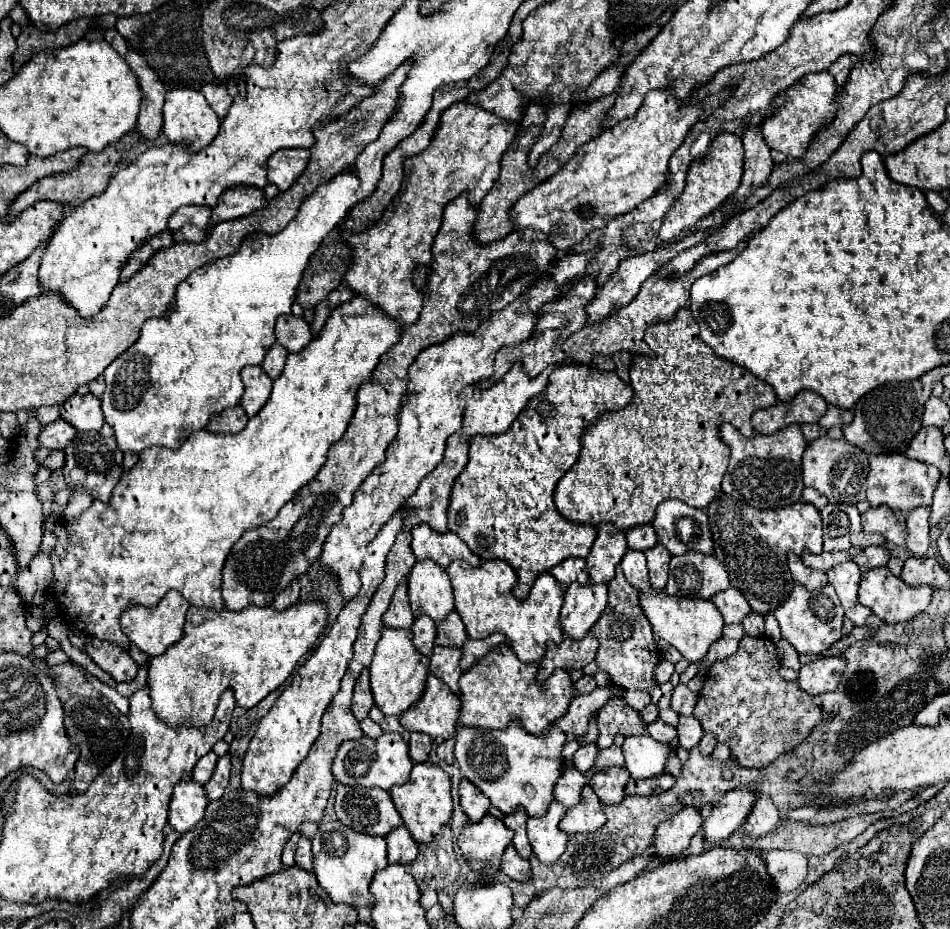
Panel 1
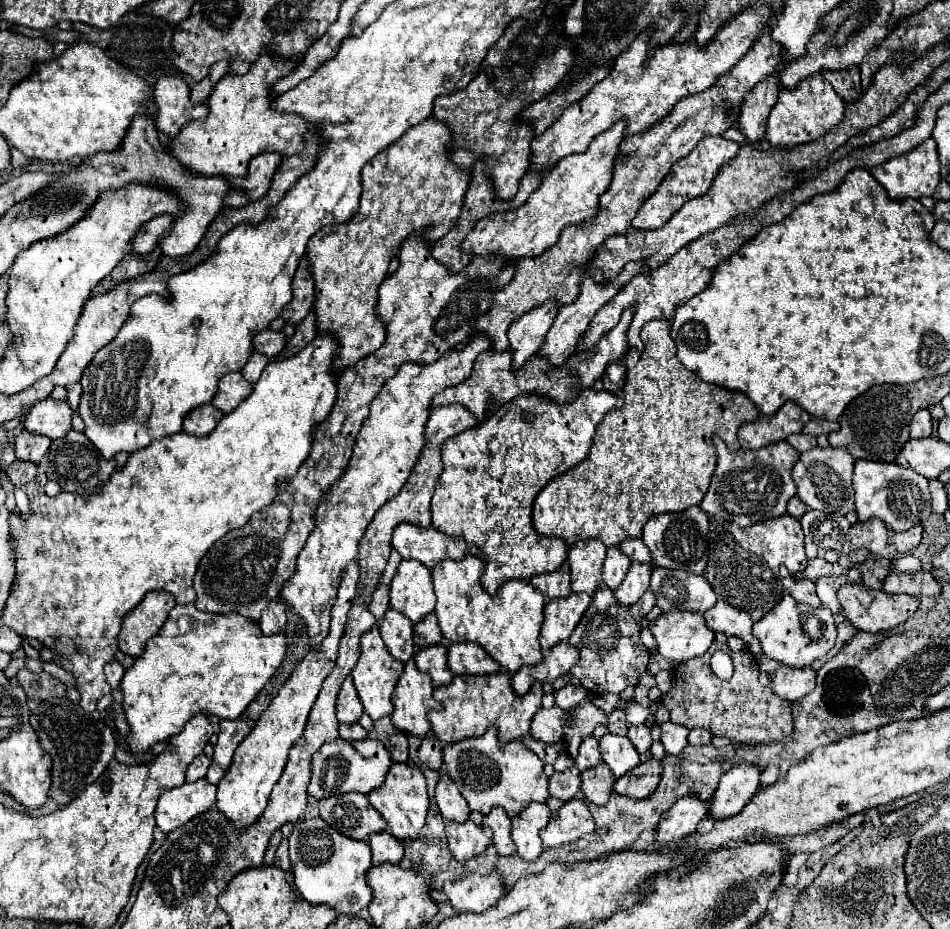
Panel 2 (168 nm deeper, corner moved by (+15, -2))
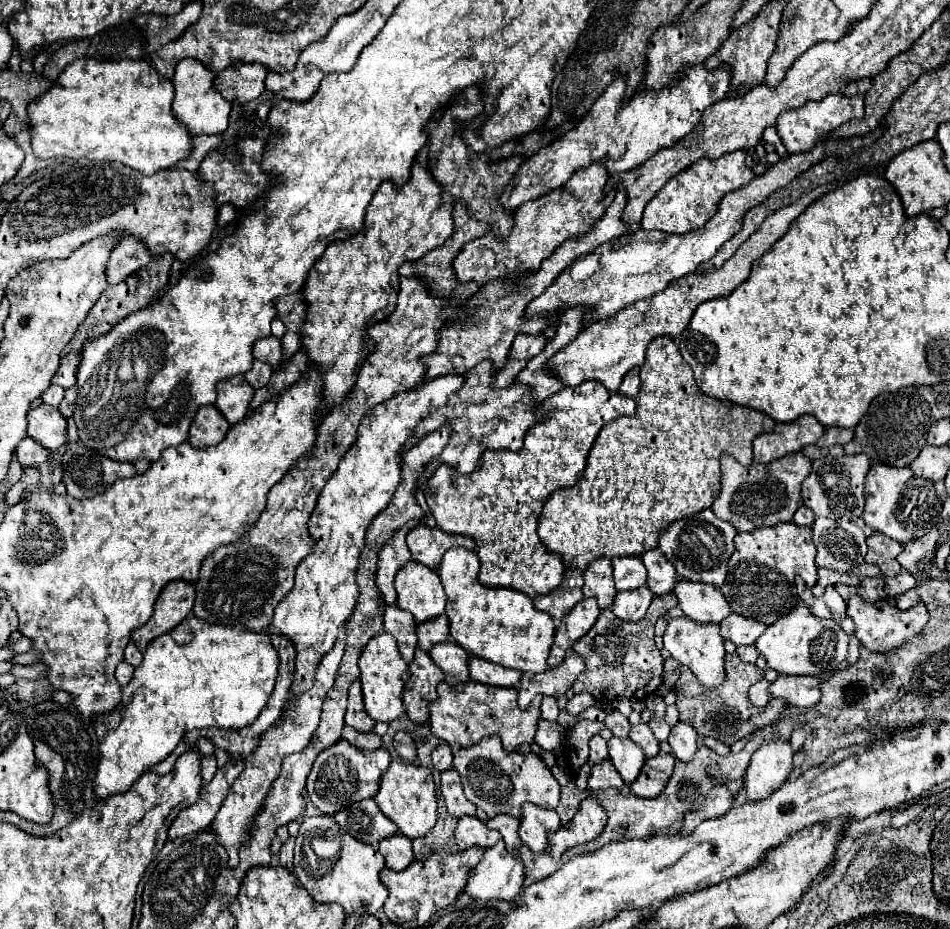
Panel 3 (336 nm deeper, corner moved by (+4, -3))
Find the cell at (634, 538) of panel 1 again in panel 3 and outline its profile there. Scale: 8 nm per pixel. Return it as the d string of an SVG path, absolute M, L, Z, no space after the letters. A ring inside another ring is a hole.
M650 549L640 559L644 561L644 565L648 569L648 581L646 581L646 585L650 587L650 591L654 595L670 593L672 587L674 587L674 581L678 577L676 577L674 565L662 555L662 551L660 549Z

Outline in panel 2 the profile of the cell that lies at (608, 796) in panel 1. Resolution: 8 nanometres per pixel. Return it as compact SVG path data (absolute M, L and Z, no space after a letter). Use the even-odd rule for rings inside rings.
M599 764L599 766L593 766L583 772L581 792L589 802L603 806L609 800L613 784L615 784L615 778L613 778L609 766Z

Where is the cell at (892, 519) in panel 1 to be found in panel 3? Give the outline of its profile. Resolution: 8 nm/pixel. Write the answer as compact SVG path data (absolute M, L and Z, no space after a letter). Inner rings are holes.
M872 533L868 537L868 553L866 561L874 563L882 569L882 575L894 577L902 571L900 563L896 561L896 555L902 551L902 545L896 543L894 539L886 537L884 533Z

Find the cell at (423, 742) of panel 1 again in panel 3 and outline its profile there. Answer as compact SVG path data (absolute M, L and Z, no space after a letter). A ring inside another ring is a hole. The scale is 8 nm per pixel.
M398 731L394 735L394 749L398 751L398 755L404 759L404 761L416 761L416 745L410 737L410 733L406 731Z

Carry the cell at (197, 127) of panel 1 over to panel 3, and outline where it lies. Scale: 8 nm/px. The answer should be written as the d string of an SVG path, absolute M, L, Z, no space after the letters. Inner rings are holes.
M182 59L176 65L172 85L174 85L174 103L172 103L172 113L178 123L182 123L190 135L218 135L224 133L228 127L228 115L232 105L212 87L214 73L208 71L200 61L196 59Z

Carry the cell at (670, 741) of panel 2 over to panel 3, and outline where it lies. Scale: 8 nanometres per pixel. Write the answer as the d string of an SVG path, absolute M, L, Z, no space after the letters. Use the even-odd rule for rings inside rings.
M678 723L672 727L668 743L676 759L690 761L698 749L698 733L688 723Z

